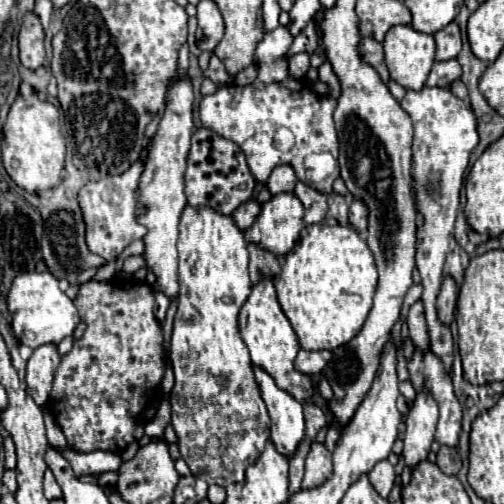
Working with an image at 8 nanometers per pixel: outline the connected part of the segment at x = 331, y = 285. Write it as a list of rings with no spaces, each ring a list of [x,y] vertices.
[[[305,225],[297,245],[291,249],[291,253],[285,255],[281,275],[275,279],[279,305],[287,315],[301,349],[305,351],[321,351],[321,349],[333,351],[339,345],[351,341],[359,333],[371,309],[375,287],[377,287],[377,269],[367,243],[355,233],[353,227],[341,227],[341,225]]]

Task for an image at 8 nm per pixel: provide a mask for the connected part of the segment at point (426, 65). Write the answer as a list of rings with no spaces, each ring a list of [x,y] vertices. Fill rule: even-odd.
[[[397,25],[397,27],[391,27],[387,31],[383,47],[385,47],[385,65],[389,69],[391,79],[397,81],[407,91],[421,91],[425,87],[429,71],[435,63],[435,39],[433,39],[433,35],[419,33],[409,25]]]

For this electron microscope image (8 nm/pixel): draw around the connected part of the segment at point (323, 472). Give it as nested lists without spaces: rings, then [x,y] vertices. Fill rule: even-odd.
[[[313,441],[305,459],[305,479],[301,489],[311,489],[321,485],[329,477],[331,471],[333,471],[331,451],[323,443]]]

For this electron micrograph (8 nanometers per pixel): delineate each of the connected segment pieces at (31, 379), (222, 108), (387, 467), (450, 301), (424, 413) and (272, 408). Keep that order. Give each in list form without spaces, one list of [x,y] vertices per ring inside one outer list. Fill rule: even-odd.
[[[43,345],[37,347],[27,361],[27,393],[35,399],[39,407],[45,407],[49,403],[49,393],[51,393],[51,383],[53,383],[53,373],[59,365],[61,357],[57,353],[55,345]]]
[[[279,25],[273,33],[267,33],[255,49],[255,81],[245,87],[221,87],[217,93],[203,97],[199,105],[201,123],[241,147],[247,157],[247,165],[259,183],[265,183],[277,165],[291,165],[299,181],[319,193],[331,195],[333,181],[339,177],[339,141],[333,125],[337,101],[333,97],[317,95],[311,87],[303,87],[303,83],[289,73],[287,53],[291,43],[293,35],[287,27]],[[279,127],[287,127],[295,135],[295,145],[289,151],[279,151],[273,143],[273,135]]]
[[[379,461],[371,473],[369,473],[369,481],[373,485],[373,489],[383,497],[387,499],[389,493],[391,493],[391,487],[395,483],[395,471],[393,471],[393,465],[389,461]]]
[[[445,275],[443,283],[441,283],[441,291],[437,295],[437,313],[441,323],[449,325],[455,313],[455,303],[457,303],[457,285],[453,281],[453,277]]]
[[[419,393],[415,403],[411,405],[411,411],[407,413],[407,429],[405,429],[405,437],[403,437],[403,461],[405,467],[409,467],[411,471],[427,459],[429,451],[431,451],[431,443],[433,443],[433,435],[435,435],[435,427],[437,427],[437,403],[433,401],[433,397],[429,397],[429,393]]]
[[[255,367],[255,377],[261,389],[261,397],[269,409],[271,441],[281,455],[291,459],[305,439],[303,405],[289,393],[281,391],[263,369]]]

